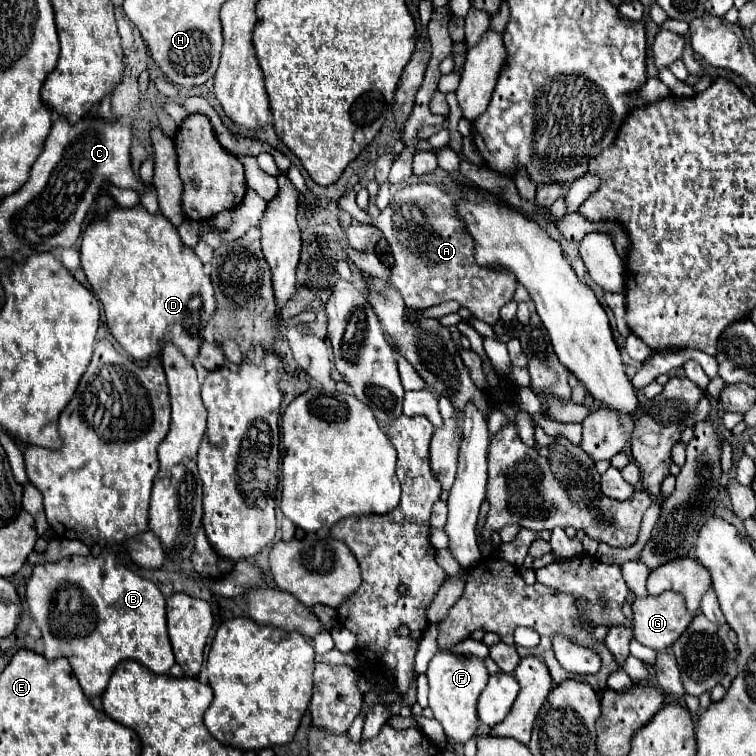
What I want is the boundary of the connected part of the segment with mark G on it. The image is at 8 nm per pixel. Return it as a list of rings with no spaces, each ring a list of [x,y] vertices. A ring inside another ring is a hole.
[[[662,593],[660,597],[646,597],[646,599],[634,599],[634,617],[632,617],[632,629],[634,629],[634,637],[636,641],[640,641],[642,645],[654,649],[654,651],[666,651],[682,633],[684,629],[690,625],[692,615],[688,615],[684,601],[678,593]]]

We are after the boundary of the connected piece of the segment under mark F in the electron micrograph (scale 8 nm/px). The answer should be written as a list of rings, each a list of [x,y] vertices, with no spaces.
[[[438,651],[430,665],[428,665],[428,683],[430,683],[430,709],[434,713],[434,719],[440,721],[444,727],[444,733],[450,743],[466,743],[470,737],[478,733],[480,719],[478,719],[478,697],[488,681],[488,671],[484,667],[484,661],[478,657],[462,657],[454,655],[450,651]]]

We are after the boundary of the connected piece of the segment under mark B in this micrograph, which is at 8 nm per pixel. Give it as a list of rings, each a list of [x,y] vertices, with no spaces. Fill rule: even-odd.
[[[104,553],[104,557],[74,555],[74,557],[64,557],[62,561],[56,561],[56,563],[36,565],[26,585],[26,603],[28,603],[30,615],[34,617],[36,625],[42,631],[44,657],[46,659],[66,657],[86,697],[102,695],[114,667],[124,659],[134,659],[140,665],[148,667],[152,673],[168,673],[170,667],[176,663],[172,645],[168,639],[164,595],[152,581],[136,575],[112,553]]]

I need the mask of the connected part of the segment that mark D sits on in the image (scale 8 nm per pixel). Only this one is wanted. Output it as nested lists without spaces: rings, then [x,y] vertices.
[[[136,205],[96,215],[82,233],[80,261],[92,291],[104,305],[112,335],[130,357],[158,355],[164,343],[172,341],[190,361],[196,361],[202,329],[216,309],[214,289],[194,249],[182,243],[176,227],[162,213],[150,215]]]

